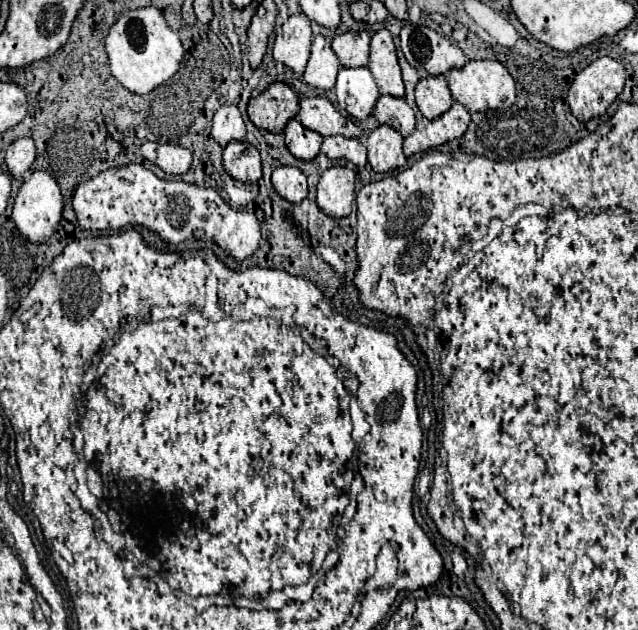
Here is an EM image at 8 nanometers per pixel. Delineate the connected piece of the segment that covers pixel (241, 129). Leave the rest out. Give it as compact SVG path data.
M222 105L212 119L212 137L224 149L230 141L244 141L246 127L236 105Z

